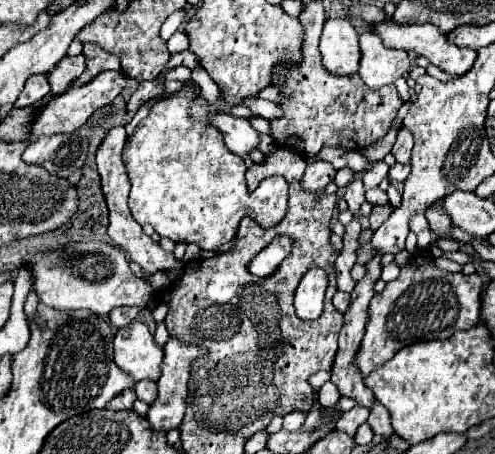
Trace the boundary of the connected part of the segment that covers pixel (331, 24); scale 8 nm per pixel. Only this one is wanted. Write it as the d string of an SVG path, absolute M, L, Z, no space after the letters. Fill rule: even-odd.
M327 19L321 33L321 63L333 75L351 75L359 67L359 35L347 19Z

